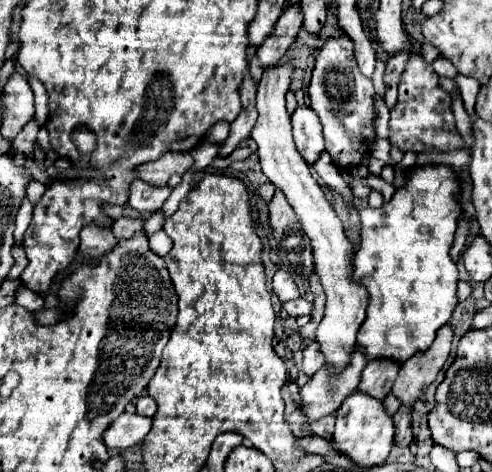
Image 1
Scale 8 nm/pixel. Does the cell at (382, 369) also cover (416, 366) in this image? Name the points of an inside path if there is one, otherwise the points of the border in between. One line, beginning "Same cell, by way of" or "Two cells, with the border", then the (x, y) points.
Two cells, with the border (391, 391), (392, 386), (394, 385), (396, 378), (398, 377), (398, 372), (401, 368), (401, 363)

